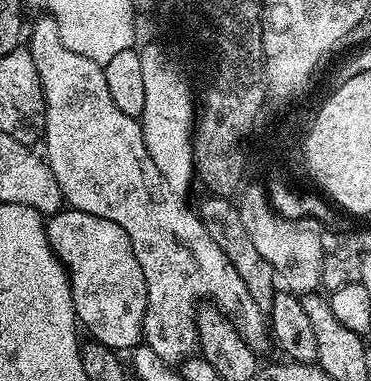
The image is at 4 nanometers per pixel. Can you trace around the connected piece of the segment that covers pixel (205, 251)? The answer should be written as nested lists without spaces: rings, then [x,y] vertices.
[[[49,16],[39,18],[42,19],[31,30],[29,27],[28,49],[32,64],[36,64],[36,76],[40,76],[42,95],[46,101],[44,157],[60,184],[67,207],[112,220],[112,224],[120,224],[120,228],[128,232],[136,260],[140,260],[140,268],[144,268],[144,284],[148,292],[142,325],[145,345],[150,346],[152,352],[156,352],[156,356],[165,362],[181,364],[186,361],[199,349],[196,316],[200,304],[212,300],[213,305],[234,322],[248,345],[255,352],[262,352],[266,342],[268,346],[268,318],[263,307],[252,300],[248,288],[244,288],[244,280],[240,280],[240,272],[236,272],[228,256],[220,252],[220,244],[208,236],[208,228],[204,228],[202,219],[191,207],[189,210],[182,203],[185,201],[176,192],[172,192],[164,176],[160,176],[160,168],[156,168],[152,156],[148,156],[148,148],[142,139],[141,121],[124,116],[124,112],[116,108],[108,93],[108,80],[104,80],[102,71],[103,63],[88,60],[88,56],[80,56],[80,52],[72,52],[72,48],[64,48],[64,40],[60,40],[54,19]]]

